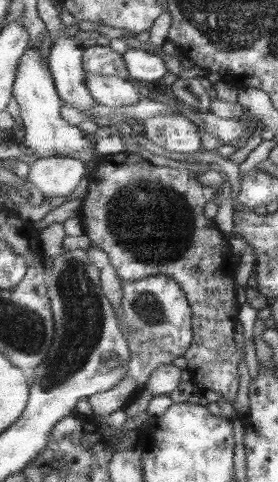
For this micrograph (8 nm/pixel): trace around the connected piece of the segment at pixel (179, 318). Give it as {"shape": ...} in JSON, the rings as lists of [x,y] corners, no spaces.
{"shape":[[[167,274],[149,276],[139,281],[123,282],[125,296],[122,299],[124,315],[119,321],[132,352],[130,369],[124,381],[109,391],[97,393],[88,401],[94,415],[107,418],[117,409],[125,409],[145,389],[148,377],[161,364],[172,363],[192,345],[192,308],[182,287]]]}

